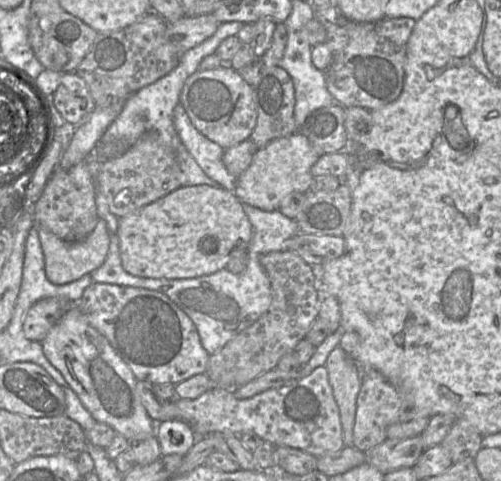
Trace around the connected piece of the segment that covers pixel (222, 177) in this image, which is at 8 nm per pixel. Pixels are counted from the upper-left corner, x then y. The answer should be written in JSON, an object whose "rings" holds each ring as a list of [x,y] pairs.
{"rings":[[[181,104],[174,108],[173,123],[182,143],[204,173],[221,187],[234,192],[236,177],[228,172],[222,160],[225,149],[195,128]]]}

